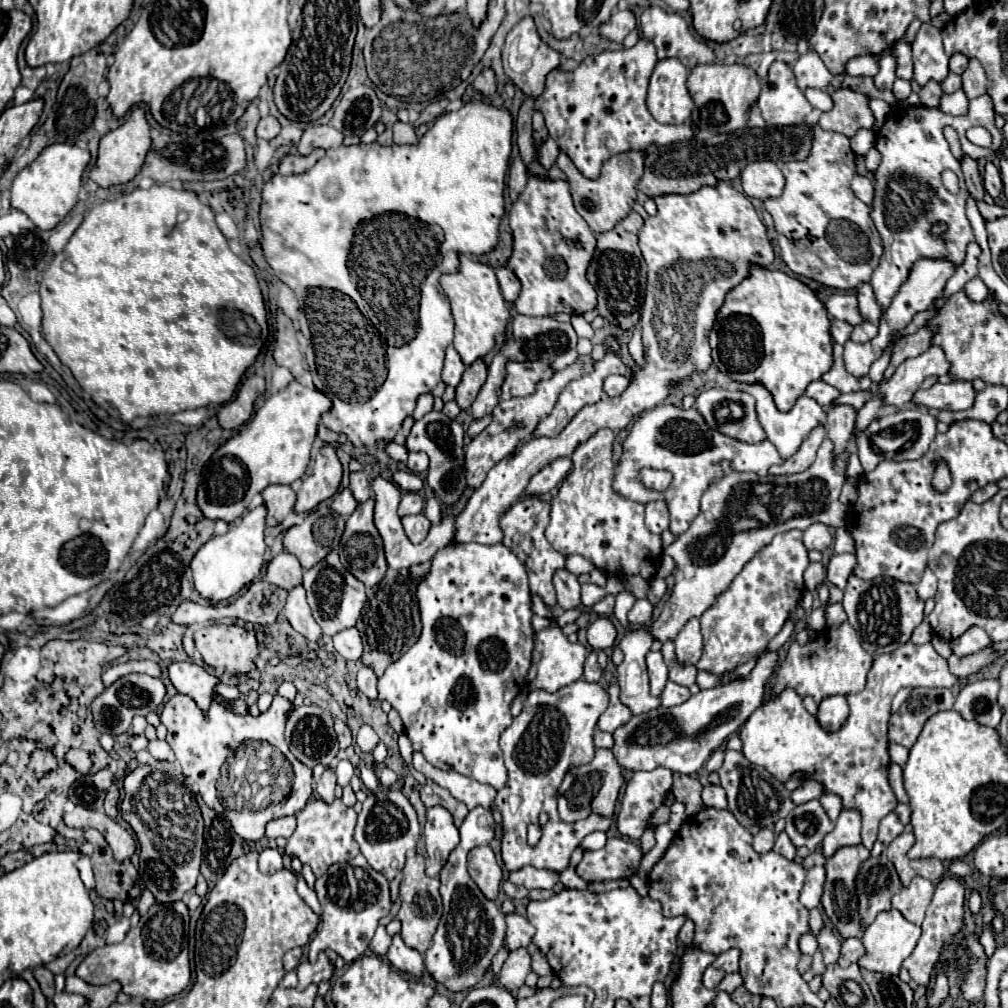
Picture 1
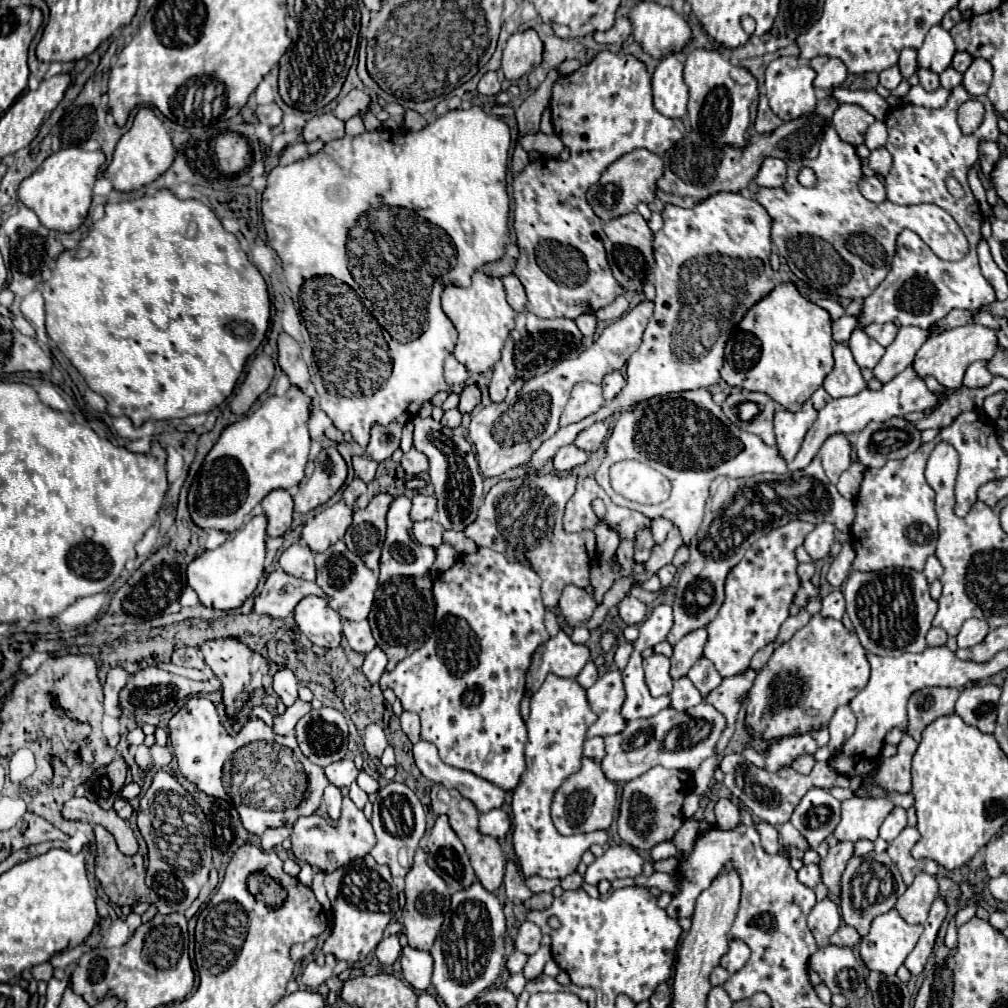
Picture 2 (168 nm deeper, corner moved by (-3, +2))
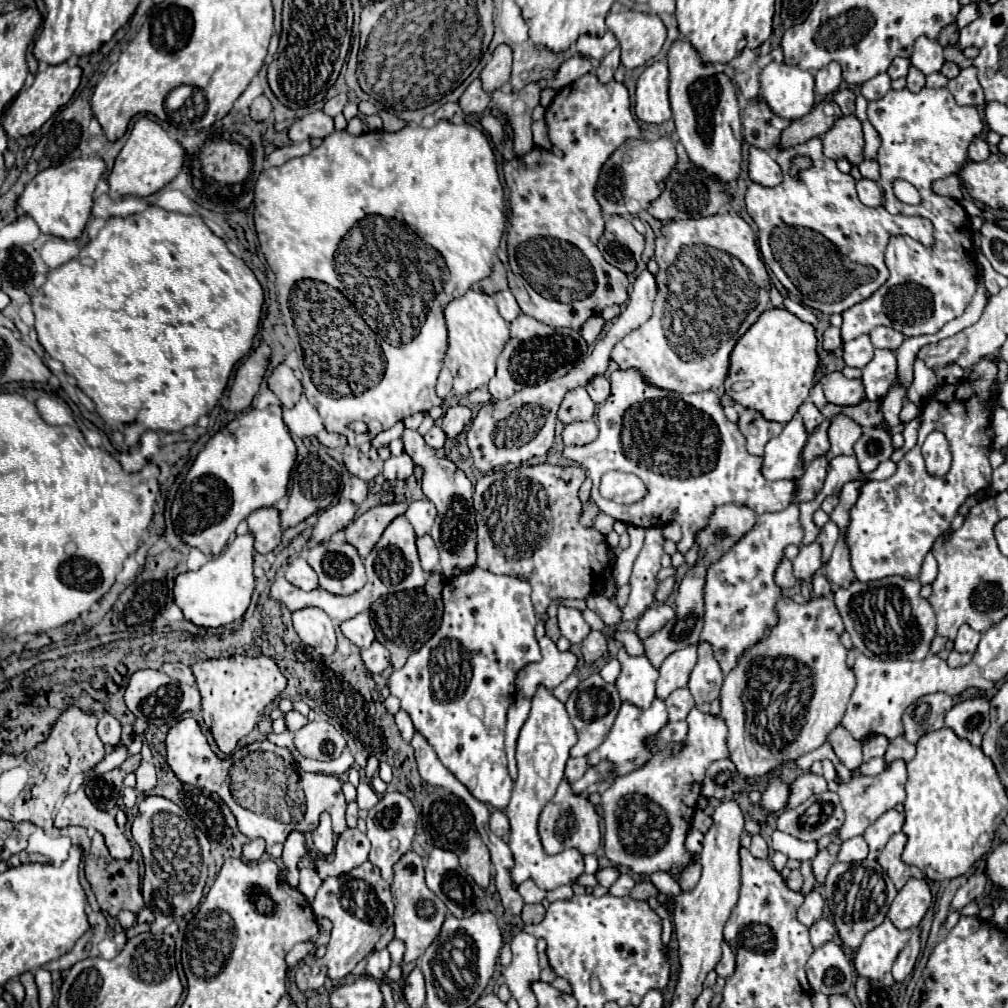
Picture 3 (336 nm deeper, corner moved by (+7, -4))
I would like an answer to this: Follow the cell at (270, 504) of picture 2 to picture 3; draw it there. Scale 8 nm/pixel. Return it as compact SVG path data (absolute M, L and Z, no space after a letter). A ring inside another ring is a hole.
M262 507L250 513L248 529L256 537L254 549L258 553L270 553L281 543L282 527L280 525L280 515L278 509L274 507Z

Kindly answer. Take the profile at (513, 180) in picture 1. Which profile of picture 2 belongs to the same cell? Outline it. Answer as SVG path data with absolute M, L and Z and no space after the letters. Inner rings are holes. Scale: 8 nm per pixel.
M516 145L514 151L512 151L512 159L510 159L510 165L512 165L510 171L512 171L514 175L520 173L520 171L528 165L528 161L530 161L530 159L528 159L528 153L526 153L520 145Z

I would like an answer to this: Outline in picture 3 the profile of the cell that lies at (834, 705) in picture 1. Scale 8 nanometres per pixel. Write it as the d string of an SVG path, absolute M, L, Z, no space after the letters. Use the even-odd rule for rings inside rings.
M838 725L830 735L828 743L832 745L836 757L846 765L850 771L862 763L862 743L858 743L842 725Z

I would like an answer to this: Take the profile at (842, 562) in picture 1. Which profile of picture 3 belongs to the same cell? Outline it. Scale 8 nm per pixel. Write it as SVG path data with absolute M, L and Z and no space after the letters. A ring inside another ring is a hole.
M816 573L812 577L812 593L814 593L814 597L830 597L832 595L830 581L822 573Z

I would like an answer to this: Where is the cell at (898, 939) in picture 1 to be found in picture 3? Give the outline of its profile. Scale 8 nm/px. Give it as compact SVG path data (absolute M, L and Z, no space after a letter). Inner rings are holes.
M886 917L884 923L864 935L864 941L856 951L854 967L858 975L868 979L882 979L884 973L892 969L898 953L906 947L908 939L910 931L896 929Z

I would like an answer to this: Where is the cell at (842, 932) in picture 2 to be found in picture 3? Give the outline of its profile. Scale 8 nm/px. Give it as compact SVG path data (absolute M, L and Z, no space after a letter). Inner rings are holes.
M822 919L814 927L810 927L810 941L814 947L820 947L820 945L832 941L834 935L836 935L836 929L828 919Z

